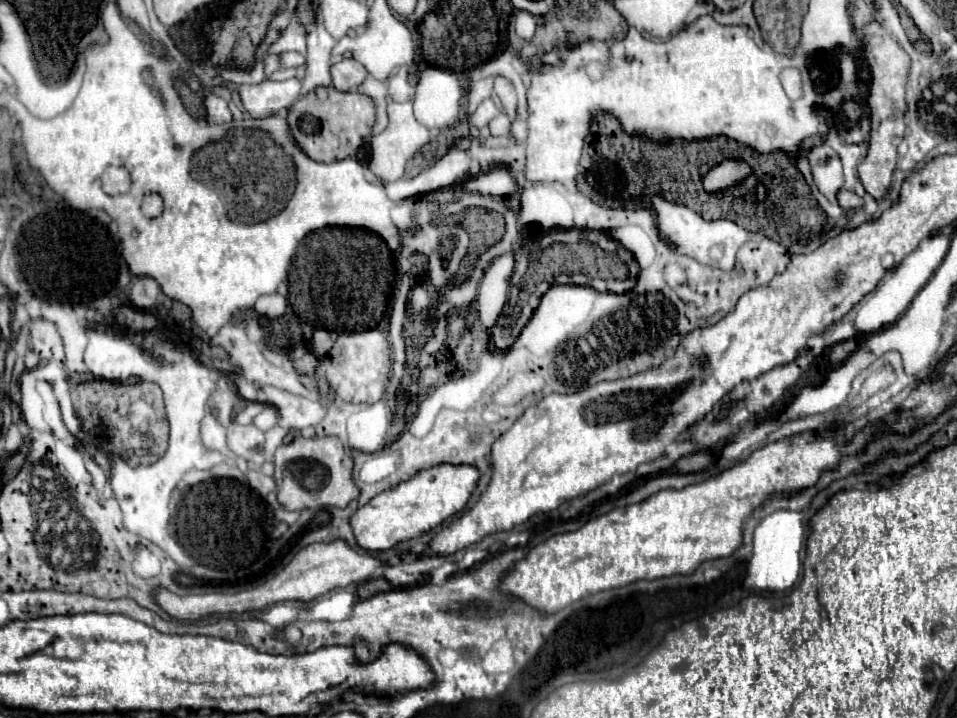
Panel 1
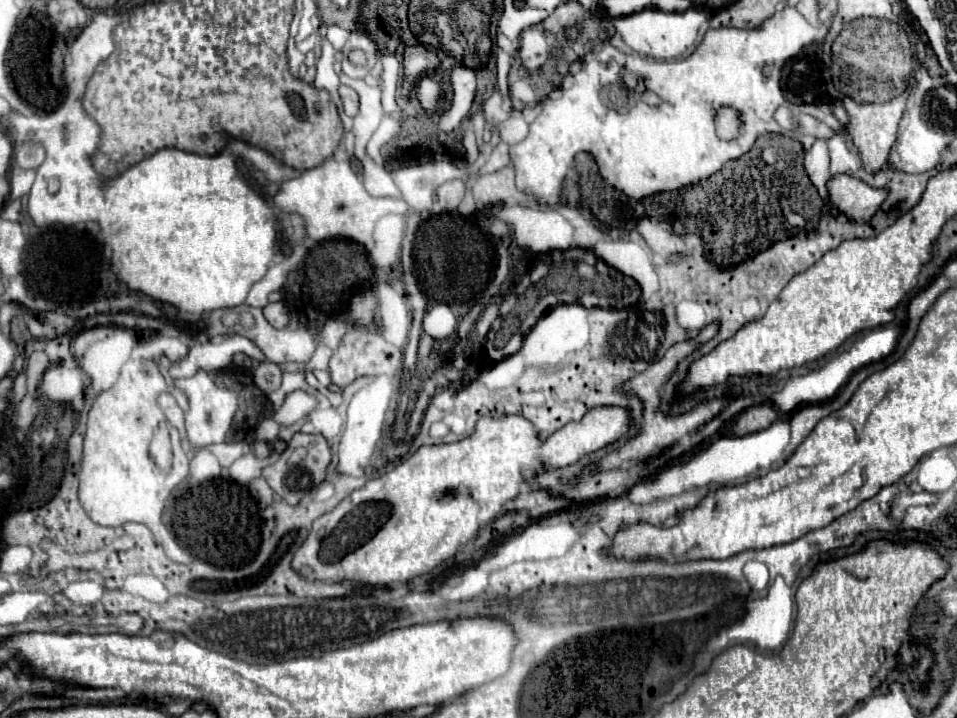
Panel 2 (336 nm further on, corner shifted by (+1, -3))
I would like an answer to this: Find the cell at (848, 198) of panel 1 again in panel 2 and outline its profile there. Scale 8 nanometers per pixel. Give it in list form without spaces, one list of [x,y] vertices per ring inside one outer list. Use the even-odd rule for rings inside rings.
[[[835,174],[827,182],[827,190],[833,204],[855,222],[869,222],[887,198],[887,190],[875,190],[847,174]]]

